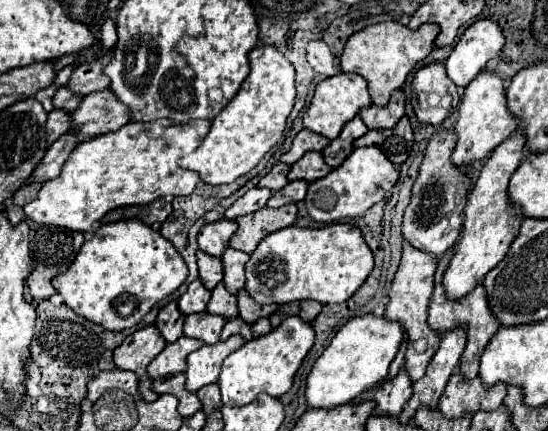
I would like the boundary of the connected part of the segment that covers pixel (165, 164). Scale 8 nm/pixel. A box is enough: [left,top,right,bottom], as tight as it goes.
[24,120,210,232]

